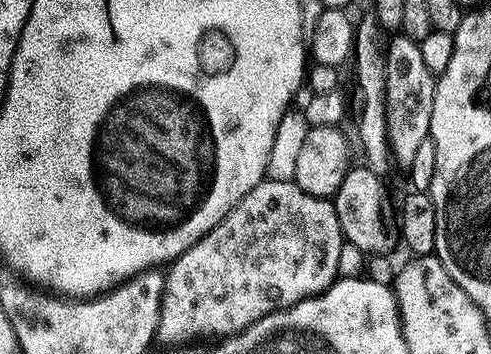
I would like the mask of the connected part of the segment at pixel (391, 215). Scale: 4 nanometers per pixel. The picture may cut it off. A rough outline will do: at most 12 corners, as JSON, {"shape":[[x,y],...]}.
{"shape":[[349,167],[334,203],[358,251],[398,244],[398,216],[378,173]]}

